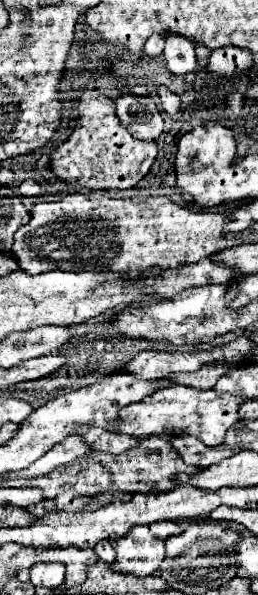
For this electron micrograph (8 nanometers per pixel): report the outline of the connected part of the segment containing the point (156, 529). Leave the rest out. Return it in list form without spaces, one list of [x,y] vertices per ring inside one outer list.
[[[156,522],[150,526],[132,526],[122,538],[110,538],[118,558],[110,566],[116,572],[150,576],[158,570],[168,536],[180,534],[184,528],[178,522]]]

